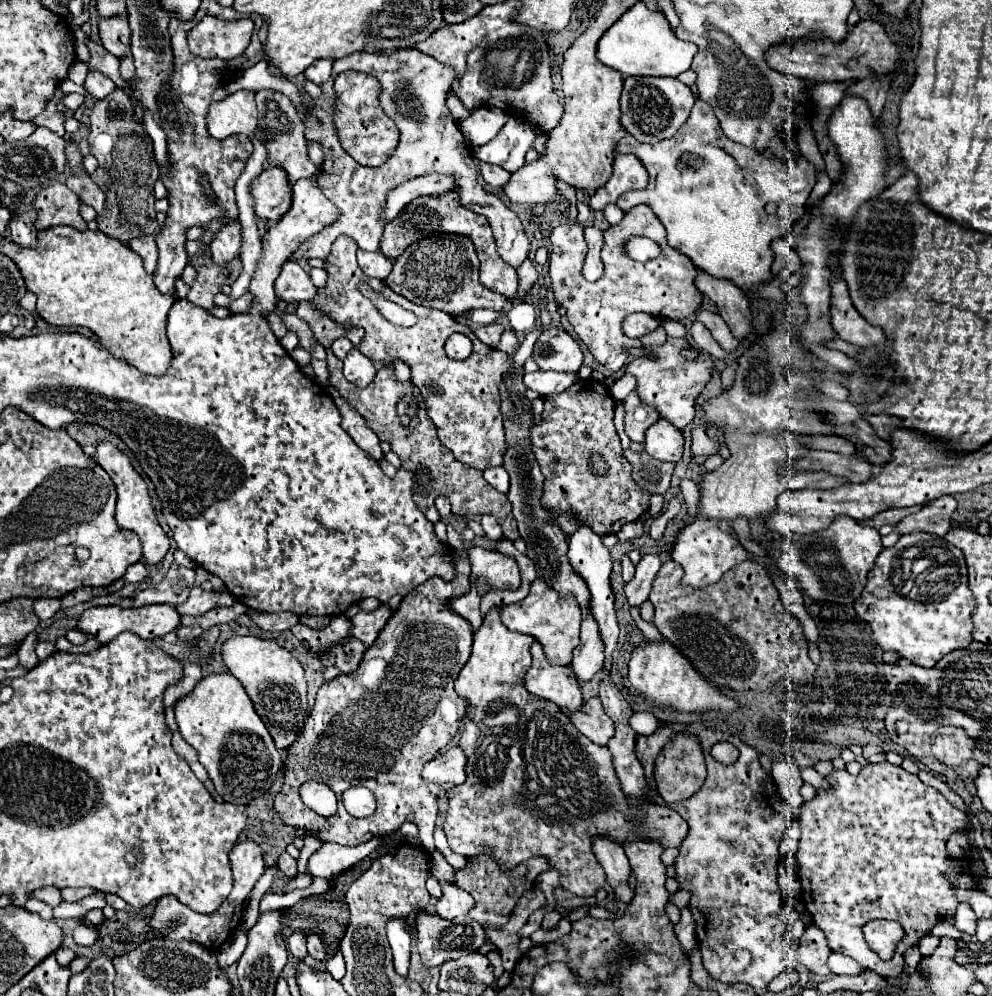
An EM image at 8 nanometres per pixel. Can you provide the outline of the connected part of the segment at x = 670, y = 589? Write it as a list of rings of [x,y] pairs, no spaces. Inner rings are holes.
[[[668,560],[654,578],[650,602],[654,604],[654,624],[660,634],[678,644],[678,648],[692,660],[694,668],[710,682],[730,690],[770,690],[782,678],[796,678],[802,684],[812,682],[816,666],[808,656],[808,640],[802,634],[802,624],[782,604],[780,592],[774,588],[768,572],[754,560],[746,560],[728,570],[720,584],[704,590],[694,590],[680,584],[682,568]]]

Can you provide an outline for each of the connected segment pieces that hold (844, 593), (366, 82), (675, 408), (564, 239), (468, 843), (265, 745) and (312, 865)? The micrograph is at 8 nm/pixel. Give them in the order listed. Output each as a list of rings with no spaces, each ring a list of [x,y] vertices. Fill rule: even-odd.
[[[850,516],[836,518],[826,530],[790,536],[780,542],[780,568],[790,578],[798,578],[802,588],[814,600],[852,604],[862,594],[870,568],[882,552],[882,536],[870,526],[862,526]]]
[[[348,70],[342,72],[334,80],[334,90],[338,96],[336,102],[336,126],[338,126],[338,136],[344,146],[344,150],[364,166],[380,166],[386,162],[388,154],[394,150],[398,144],[398,128],[396,124],[384,114],[382,106],[378,104],[378,94],[380,94],[380,84],[374,76]]]
[[[668,338],[662,346],[654,346],[648,354],[636,356],[630,364],[626,364],[626,374],[636,378],[636,392],[642,402],[654,406],[660,412],[660,418],[670,420],[676,428],[684,430],[696,416],[696,398],[704,390],[714,370],[714,362],[706,352],[700,352],[698,358],[684,358],[684,350],[690,346],[686,338]]]
[[[642,204],[634,206],[626,212],[624,220],[618,226],[610,226],[604,232],[604,248],[602,248],[602,262],[604,262],[604,276],[598,282],[588,282],[582,276],[582,262],[586,258],[586,242],[582,236],[584,228],[580,224],[560,224],[552,230],[550,242],[550,278],[556,302],[566,308],[566,316],[574,326],[580,340],[588,346],[598,362],[612,362],[610,370],[620,370],[628,360],[628,350],[642,346],[640,340],[632,340],[622,332],[622,320],[630,312],[648,312],[658,318],[672,318],[684,320],[686,316],[694,314],[702,296],[694,286],[694,264],[680,254],[678,250],[670,248],[666,242],[666,232],[660,220],[654,216],[652,208]],[[634,236],[646,236],[660,244],[662,254],[650,262],[636,262],[626,254],[626,244]]]
[[[494,606],[486,614],[484,624],[474,632],[472,656],[456,680],[456,692],[470,702],[466,714],[470,722],[464,724],[460,736],[460,748],[464,748],[468,756],[468,782],[450,792],[444,832],[456,854],[476,856],[484,846],[492,848],[492,856],[500,868],[514,868],[532,856],[546,856],[552,868],[560,870],[562,888],[576,896],[596,896],[606,884],[606,874],[592,854],[592,836],[610,836],[620,844],[648,838],[660,840],[666,848],[678,848],[688,834],[688,826],[678,812],[654,802],[632,808],[620,790],[610,750],[592,744],[580,734],[554,702],[540,700],[524,688],[524,674],[532,664],[530,646],[534,638],[508,630],[502,624],[500,608],[502,606]]]
[[[228,672],[204,676],[188,696],[176,702],[174,712],[182,738],[196,748],[202,766],[208,770],[224,802],[246,806],[274,784],[282,768],[282,752],[270,740],[270,732],[254,712],[244,686],[234,676]]]
[[[376,836],[374,840],[368,840],[366,844],[348,848],[324,842],[318,852],[312,854],[308,860],[308,872],[312,876],[324,876],[324,878],[336,878],[338,874],[352,868],[356,862],[370,856],[376,848],[380,848],[384,842],[388,842],[390,836]]]

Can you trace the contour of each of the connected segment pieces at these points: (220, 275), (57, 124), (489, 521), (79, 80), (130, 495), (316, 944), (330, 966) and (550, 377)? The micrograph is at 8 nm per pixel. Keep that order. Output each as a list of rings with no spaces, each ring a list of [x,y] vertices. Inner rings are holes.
[[[200,254],[198,258],[192,258],[188,262],[198,270],[198,278],[186,298],[208,310],[214,308],[214,296],[222,290],[222,286],[232,284],[242,270],[242,264],[238,260],[234,260],[228,268],[216,266],[208,254]]]
[[[50,102],[46,106],[46,112],[42,112],[42,116],[36,116],[34,118],[34,124],[36,126],[46,126],[50,128],[52,132],[56,132],[58,136],[64,136],[66,130],[64,130],[64,120],[66,118],[72,118],[74,116],[74,110],[66,110],[66,112],[58,112],[56,104]]]
[[[488,514],[482,516],[480,524],[482,524],[482,530],[484,530],[484,538],[486,538],[488,542],[496,544],[496,542],[502,540],[502,528],[500,528],[500,524],[496,522],[494,516],[488,516]]]
[[[75,60],[68,70],[67,78],[78,85],[83,85],[87,72],[87,65],[79,60]]]
[[[100,442],[96,446],[96,454],[94,454],[94,460],[110,474],[114,486],[116,486],[116,492],[118,492],[118,502],[116,502],[116,524],[124,530],[132,530],[138,534],[140,542],[142,542],[142,554],[144,554],[144,560],[146,564],[150,566],[156,566],[164,560],[168,548],[170,548],[170,542],[168,542],[168,536],[166,532],[160,528],[158,520],[156,520],[156,514],[154,514],[154,508],[152,508],[152,502],[150,502],[150,494],[148,494],[148,486],[146,482],[142,480],[142,476],[132,468],[128,456],[124,456],[114,444],[110,442]]]
[[[310,934],[308,936],[308,954],[316,960],[322,960],[324,958],[324,944],[322,944],[322,936],[314,936]]]
[[[338,948],[338,952],[326,962],[326,970],[328,970],[336,980],[342,980],[342,978],[344,978],[344,974],[346,974],[346,962],[344,962],[344,956],[342,956],[340,948]]]
[[[536,370],[532,374],[524,374],[524,386],[538,392],[540,396],[550,396],[550,394],[560,394],[568,386],[574,384],[578,376],[576,374],[564,374],[564,372],[544,372]]]

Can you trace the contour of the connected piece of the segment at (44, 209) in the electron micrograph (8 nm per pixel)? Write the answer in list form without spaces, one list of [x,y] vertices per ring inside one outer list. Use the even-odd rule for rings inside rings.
[[[60,182],[46,186],[34,200],[34,210],[38,212],[38,220],[34,222],[38,230],[54,228],[54,226],[72,226],[76,230],[88,230],[86,222],[78,212],[78,196]]]

